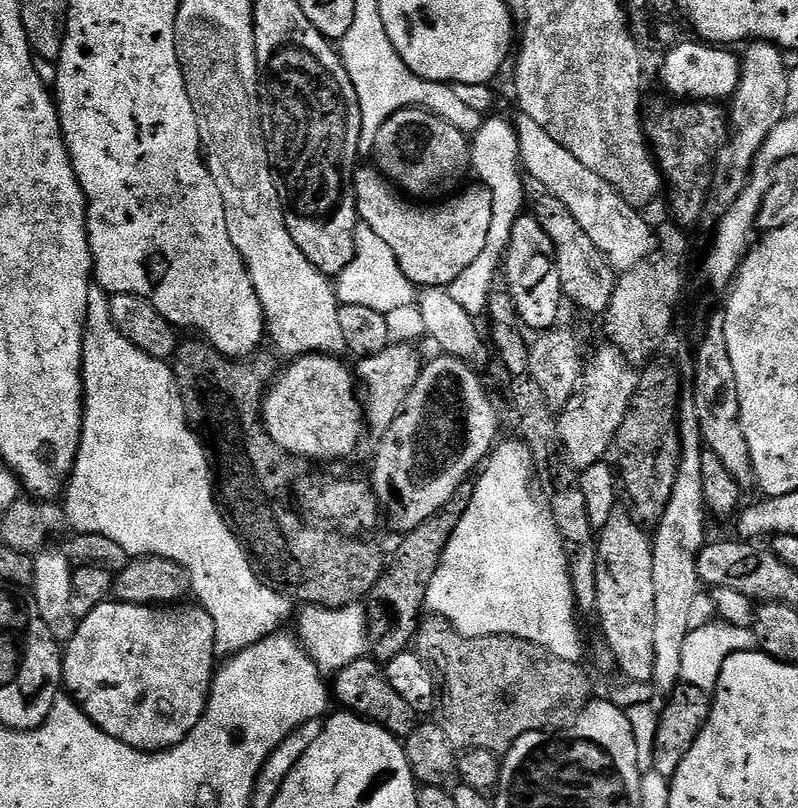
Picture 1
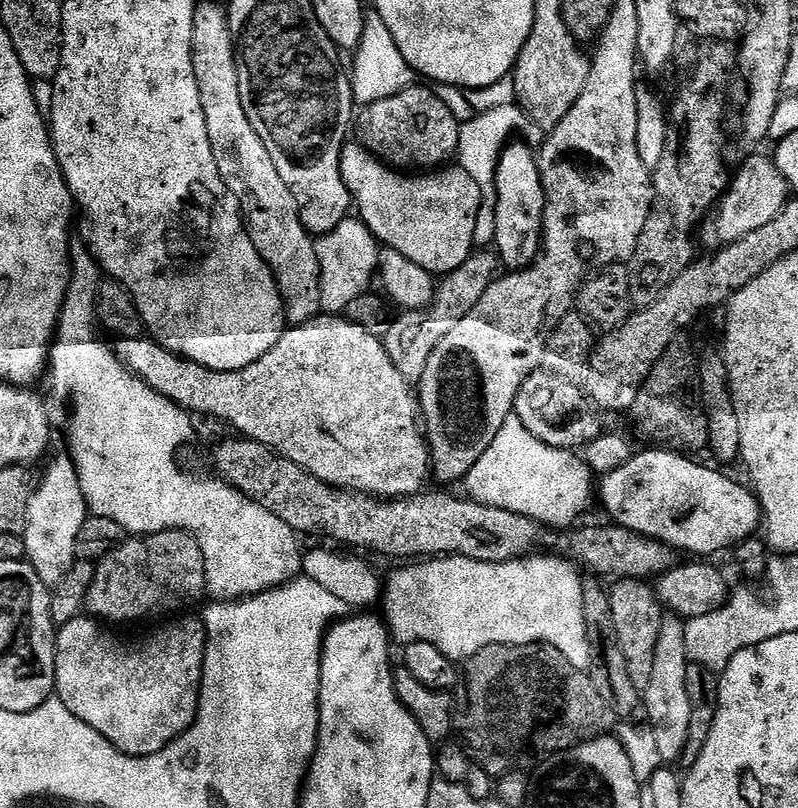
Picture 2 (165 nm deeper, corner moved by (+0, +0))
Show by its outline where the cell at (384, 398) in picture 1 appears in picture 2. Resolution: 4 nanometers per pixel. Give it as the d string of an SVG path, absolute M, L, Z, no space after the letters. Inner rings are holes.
M480 251L469 256L466 262L462 262L462 266L458 266L458 270L447 273L439 281L431 307L400 314L404 316L397 315L390 330L382 338L394 366L398 366L398 370L408 381L418 382L422 378L422 370L426 370L426 362L430 362L430 354L434 354L438 342L442 342L442 338L446 338L446 334L450 334L450 330L454 330L454 326L458 326L458 322L462 322L462 318L466 318L466 314L474 310L474 306L478 306L478 298L482 298L482 294L486 294L486 290L492 285L497 275L497 257L491 251Z

